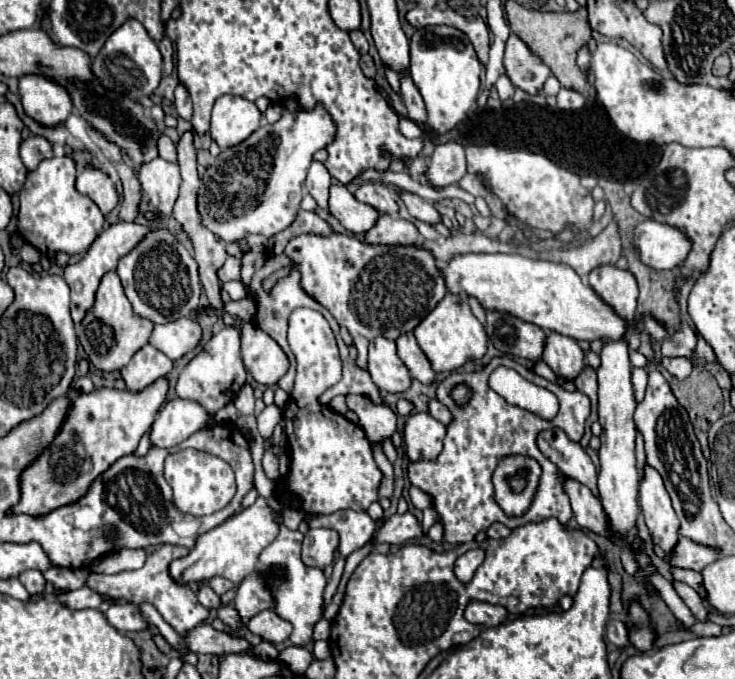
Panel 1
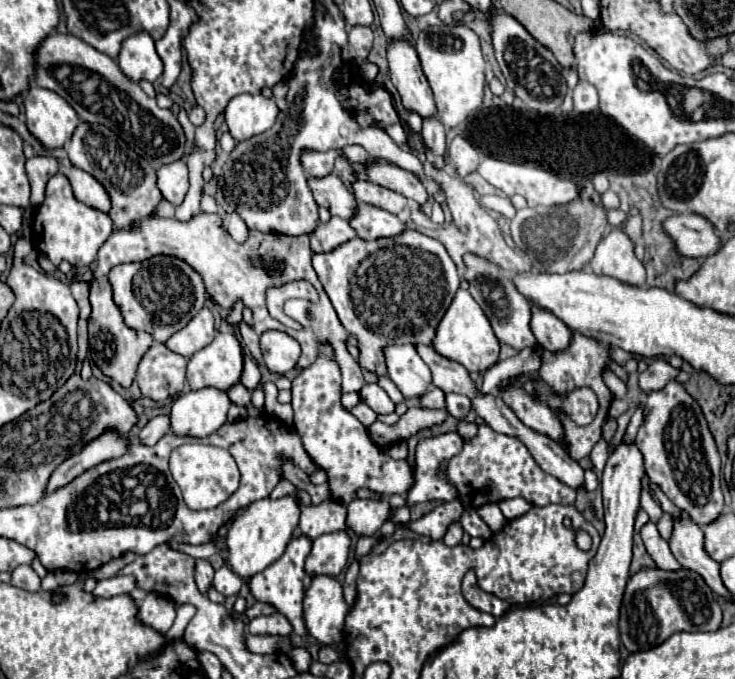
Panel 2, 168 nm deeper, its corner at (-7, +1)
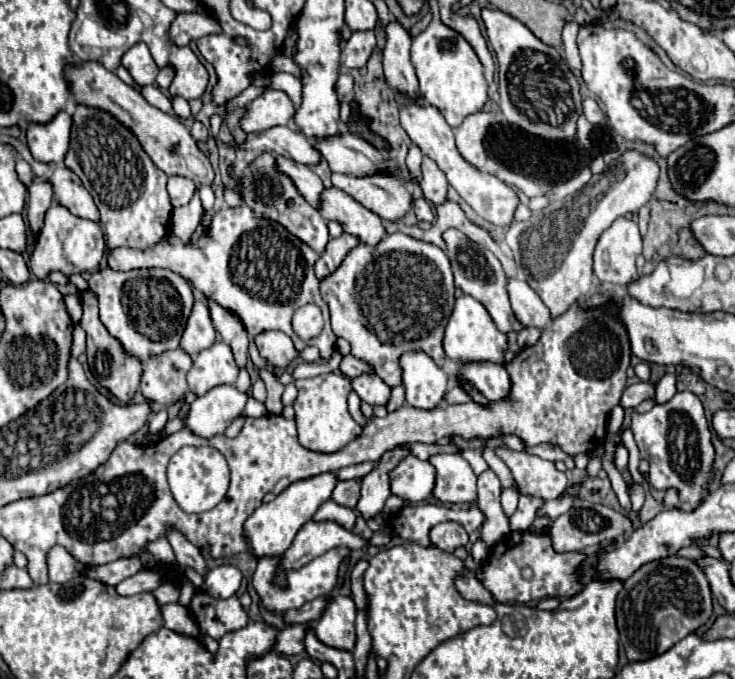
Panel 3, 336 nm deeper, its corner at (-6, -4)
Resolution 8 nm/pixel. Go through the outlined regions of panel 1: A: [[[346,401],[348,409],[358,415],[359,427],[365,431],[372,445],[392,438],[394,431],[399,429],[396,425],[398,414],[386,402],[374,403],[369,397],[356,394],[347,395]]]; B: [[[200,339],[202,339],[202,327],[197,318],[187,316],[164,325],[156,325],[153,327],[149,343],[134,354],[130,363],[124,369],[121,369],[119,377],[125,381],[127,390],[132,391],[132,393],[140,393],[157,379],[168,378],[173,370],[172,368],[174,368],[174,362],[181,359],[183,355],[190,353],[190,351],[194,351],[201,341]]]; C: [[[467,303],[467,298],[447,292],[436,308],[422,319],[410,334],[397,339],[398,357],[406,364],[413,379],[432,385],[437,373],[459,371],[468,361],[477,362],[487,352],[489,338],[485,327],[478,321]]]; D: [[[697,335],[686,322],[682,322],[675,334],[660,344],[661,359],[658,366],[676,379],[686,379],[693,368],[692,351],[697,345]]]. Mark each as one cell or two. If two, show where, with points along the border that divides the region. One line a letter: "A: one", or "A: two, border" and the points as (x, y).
A: one
B: two, border (149, 341), (161, 350), (173, 362)
C: two, border (413, 332), (417, 345), (436, 373)
D: two, border (662, 357), (685, 356), (689, 358)

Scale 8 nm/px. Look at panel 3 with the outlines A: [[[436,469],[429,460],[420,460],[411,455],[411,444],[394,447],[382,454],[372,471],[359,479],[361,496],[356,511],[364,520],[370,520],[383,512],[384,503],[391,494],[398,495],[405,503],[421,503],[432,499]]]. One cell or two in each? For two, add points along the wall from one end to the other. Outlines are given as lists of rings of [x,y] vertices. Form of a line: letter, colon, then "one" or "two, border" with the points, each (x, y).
A: two, border (410, 454), (388, 474), (391, 493)

